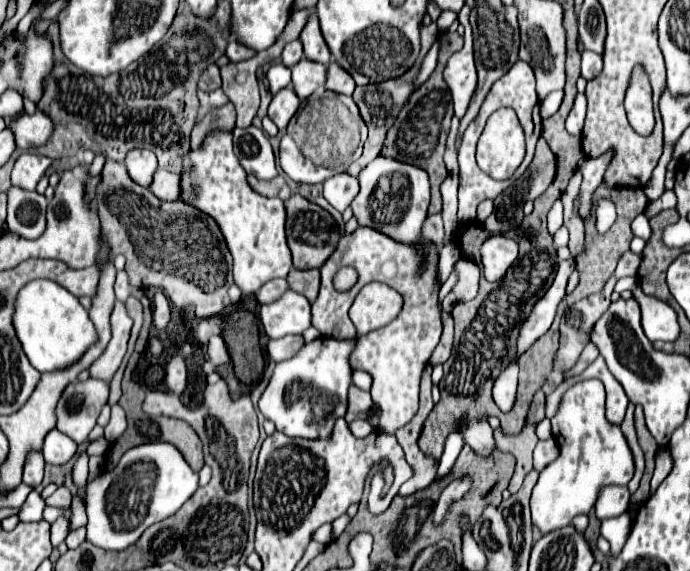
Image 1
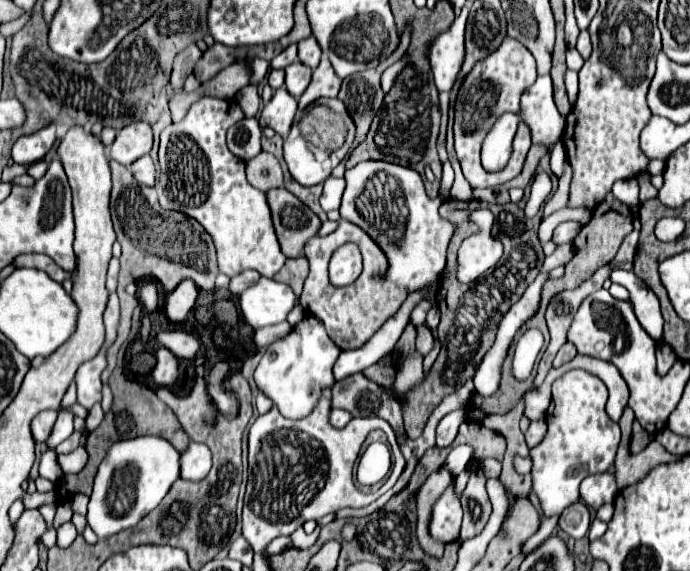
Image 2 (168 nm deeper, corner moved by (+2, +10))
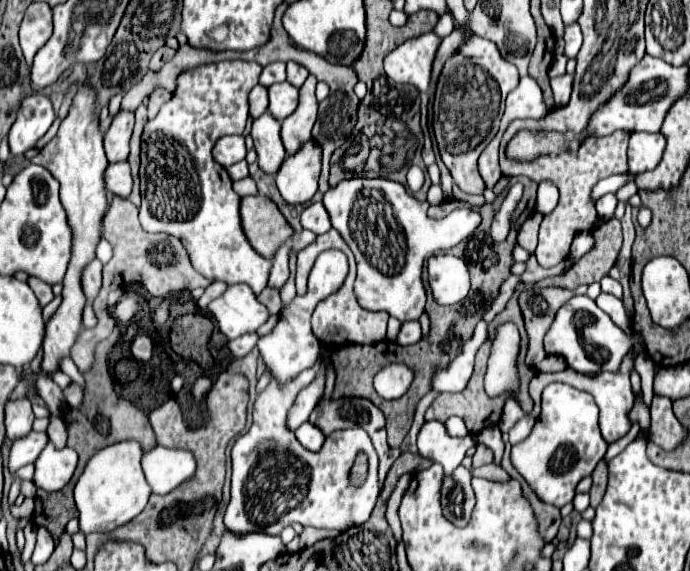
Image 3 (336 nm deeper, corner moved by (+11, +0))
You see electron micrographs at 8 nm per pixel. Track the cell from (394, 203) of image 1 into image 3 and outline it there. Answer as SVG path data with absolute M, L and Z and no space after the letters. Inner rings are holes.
M386 178L342 180L324 194L322 202L330 214L332 226L356 256L358 276L354 290L358 304L366 310L386 310L400 322L418 320L424 312L424 260L470 238L482 220L480 214L470 208L458 208L444 220L432 220L426 214L428 202L416 200L402 184ZM382 234L392 236L382 238Z

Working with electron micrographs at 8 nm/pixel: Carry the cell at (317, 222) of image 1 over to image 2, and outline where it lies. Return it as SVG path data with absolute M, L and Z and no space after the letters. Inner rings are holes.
M285 188L269 190L267 204L271 208L271 220L281 252L287 258L303 256L305 242L313 238L321 226L319 218Z

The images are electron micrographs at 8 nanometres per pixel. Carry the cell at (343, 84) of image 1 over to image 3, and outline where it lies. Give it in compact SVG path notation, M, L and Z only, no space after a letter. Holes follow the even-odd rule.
M308 76L304 86L300 88L300 104L298 108L284 118L282 122L282 142L288 154L294 154L302 142L306 142L312 134L312 126L318 118L318 100L316 100L316 76Z

